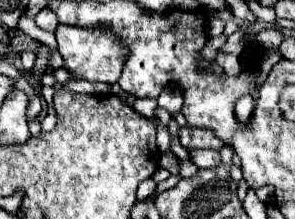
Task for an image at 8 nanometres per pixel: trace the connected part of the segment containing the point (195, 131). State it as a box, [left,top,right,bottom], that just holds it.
[179,125,225,151]

